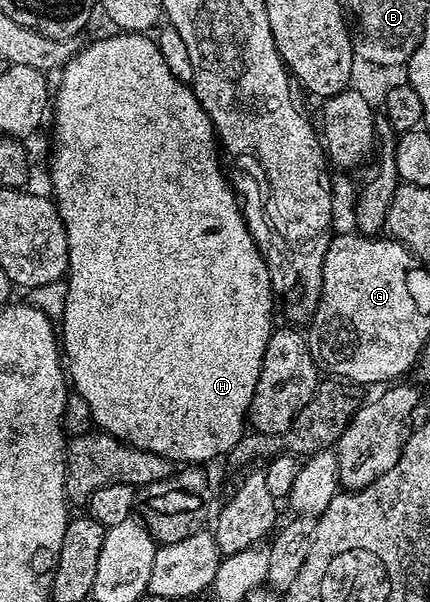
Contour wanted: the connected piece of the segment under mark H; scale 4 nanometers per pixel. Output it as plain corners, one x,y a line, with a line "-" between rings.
112,32
109,38
100,38
97,42
92,42
88,47
81,49
79,53
72,57
59,71
60,87
54,90
54,112
56,108
56,151
52,154
52,191
51,197
54,199
58,212
62,216
62,224
66,228
66,240
68,241
68,272
66,275
66,283
68,291
65,298
65,310
62,317
62,354
66,359
66,374
70,379
70,386
75,393
80,394
82,400
86,400
89,405
91,421
103,433
114,436
120,442
127,442
129,446
137,446
140,450
145,450
151,454
157,454
163,458
167,458
173,464
205,464
204,462
212,462
216,457
226,456
234,448
234,444
238,444
238,440
244,437
246,433
246,415
248,407
252,404
254,396
254,388
258,384
258,376
262,368
262,360
266,356
266,344
270,340
274,329
272,323
272,298
274,302
274,291
272,289
272,281
270,280
270,272
266,260
261,256
259,248
256,247
254,236
250,232
250,228
244,219
244,211
237,198
232,183
220,171
220,158
222,162
222,154
216,151
218,147
218,135
215,127
212,126
212,120
208,113
204,110
202,104
196,98
196,93
192,91
191,85
187,81
184,82
178,75
172,71
170,63
164,59
162,51
156,47
154,39
150,38
147,33
127,33

